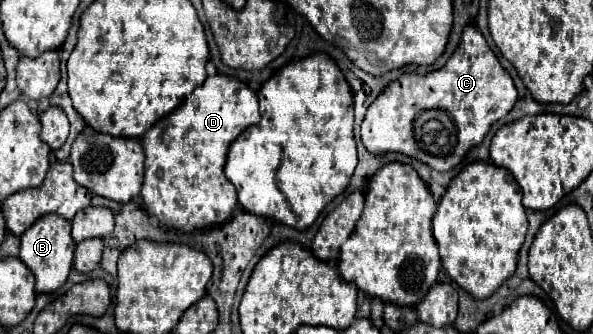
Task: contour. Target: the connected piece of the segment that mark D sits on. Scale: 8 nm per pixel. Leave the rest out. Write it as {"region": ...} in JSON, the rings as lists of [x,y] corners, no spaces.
{"region":[[[206,73],[204,84],[180,108],[164,116],[142,136],[146,154],[142,202],[146,212],[160,224],[182,232],[220,226],[224,220],[230,220],[238,196],[234,184],[224,176],[228,146],[240,132],[258,122],[258,96],[254,90],[240,80]]]}

